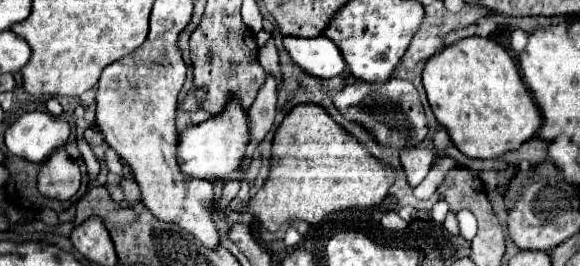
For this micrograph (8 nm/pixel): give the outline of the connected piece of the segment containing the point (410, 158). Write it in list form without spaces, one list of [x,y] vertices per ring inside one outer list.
[[[429,138],[411,148],[401,150],[401,164],[405,168],[405,174],[411,186],[417,186],[427,176],[435,158],[437,158],[437,150],[433,148]]]

